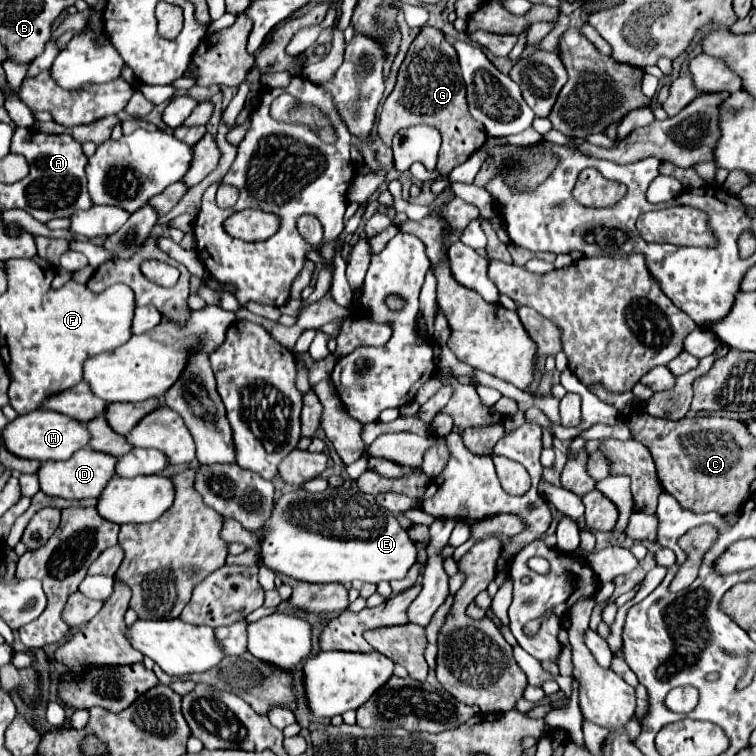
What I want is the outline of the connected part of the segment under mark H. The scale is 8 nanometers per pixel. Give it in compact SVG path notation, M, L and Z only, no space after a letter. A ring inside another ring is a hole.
M35 410L23 416L17 416L15 420L11 420L3 430L1 430L1 442L3 446L19 456L19 458L27 458L27 460L67 460L71 458L73 452L81 450L87 446L89 442L89 432L87 426L71 420L69 416L63 416L59 412L51 412L51 410Z

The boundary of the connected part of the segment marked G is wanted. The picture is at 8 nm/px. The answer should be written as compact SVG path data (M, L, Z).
M423 26L419 36L413 40L399 68L397 84L383 104L377 130L383 142L391 146L391 138L399 132L399 128L409 128L413 124L429 124L441 132L443 144L437 160L437 172L441 176L447 176L455 166L463 164L475 150L485 144L487 138L483 124L475 122L467 110L457 52L453 44L447 42L443 32L431 26Z

